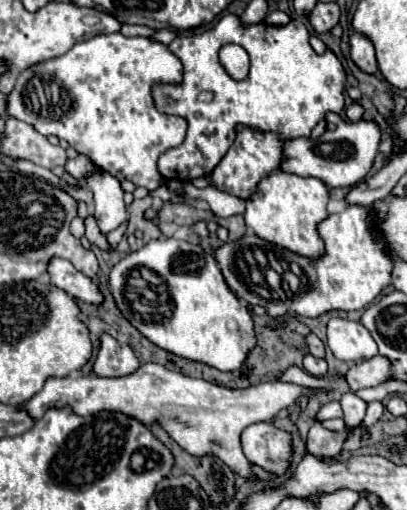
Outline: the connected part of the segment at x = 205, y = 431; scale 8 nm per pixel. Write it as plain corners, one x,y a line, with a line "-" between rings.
141,363
141,367
125,377
99,377
91,375
77,375
77,377
51,377
45,381
43,389
21,405
33,419
41,419
47,409
63,409
71,407
77,415
95,415
101,411
115,411
125,413
141,421
145,427
159,423
167,435
179,443
183,451
193,457
207,457
213,455
229,465
241,477
249,477
249,461
241,451
239,435
241,431
259,421
271,421
281,409
291,407
297,399
319,393
319,389
301,387
295,383
259,383
246,389
227,389
217,383
205,379
193,379
183,373
171,371
157,363

